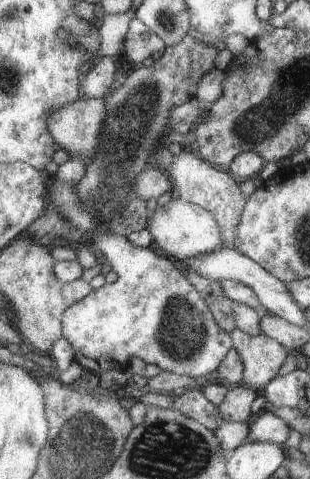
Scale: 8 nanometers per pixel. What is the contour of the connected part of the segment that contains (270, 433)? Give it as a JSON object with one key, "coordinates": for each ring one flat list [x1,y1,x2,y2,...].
{"coordinates":[[272,412,264,413,250,425,248,442,259,441,281,446,292,433,291,426]]}

